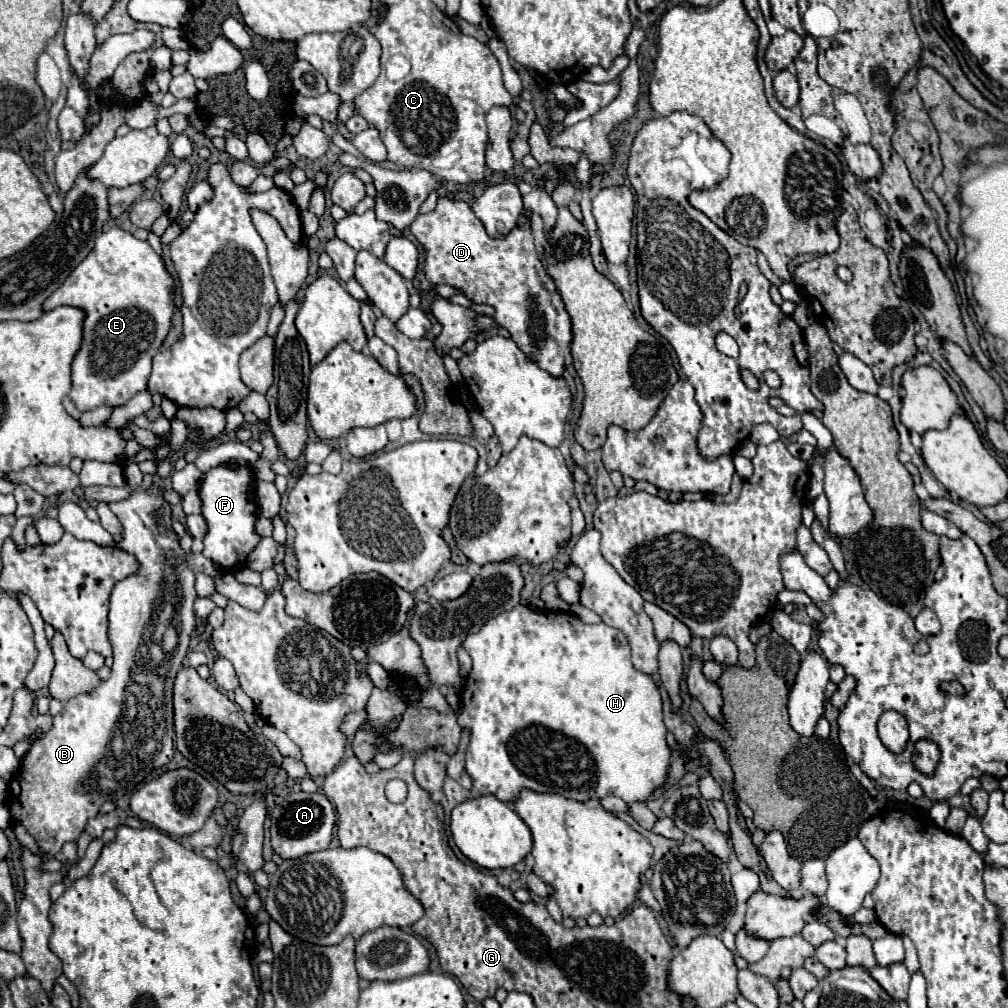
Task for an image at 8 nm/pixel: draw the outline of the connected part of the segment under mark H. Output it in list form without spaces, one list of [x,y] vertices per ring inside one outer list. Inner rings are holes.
[[[518,604],[514,610],[498,614],[496,618],[488,620],[480,632],[470,634],[462,644],[468,654],[474,660],[474,666],[470,674],[464,680],[464,686],[460,690],[460,710],[458,710],[458,722],[460,728],[470,730],[470,744],[466,750],[466,772],[472,778],[474,788],[478,788],[480,794],[494,794],[502,802],[514,802],[520,796],[520,790],[528,788],[534,792],[554,792],[564,798],[572,798],[578,802],[586,802],[590,798],[604,798],[614,792],[614,796],[622,798],[626,804],[634,802],[646,802],[650,794],[660,788],[668,780],[670,770],[670,756],[672,748],[666,744],[666,724],[662,716],[662,698],[660,690],[654,684],[650,674],[644,674],[636,670],[630,662],[630,646],[626,642],[626,636],[600,622],[600,624],[584,624],[578,620],[572,612],[552,612],[552,610],[530,610],[522,604]]]

